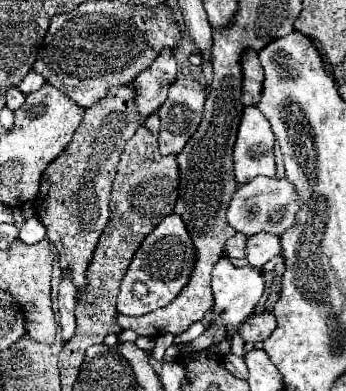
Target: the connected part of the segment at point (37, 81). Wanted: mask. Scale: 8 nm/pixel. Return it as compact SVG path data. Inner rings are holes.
M29 70L29 74L21 80L19 88L21 88L21 92L23 92L23 94L29 94L29 92L35 92L37 88L41 88L43 84L45 84L45 78L43 78L39 72Z

